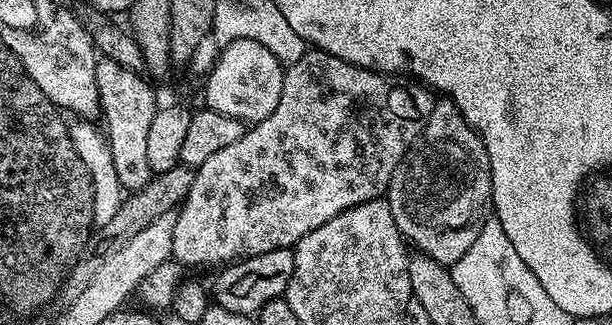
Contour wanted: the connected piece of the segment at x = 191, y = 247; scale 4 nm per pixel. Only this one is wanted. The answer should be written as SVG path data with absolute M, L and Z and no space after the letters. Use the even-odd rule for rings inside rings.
M308 50L302 55L302 60L289 65L282 74L282 93L280 102L276 102L276 110L268 114L268 118L257 121L253 126L247 127L246 133L232 146L224 146L208 158L194 173L194 181L188 190L186 199L176 212L176 226L172 230L172 257L183 266L189 264L218 264L225 265L239 258L259 256L271 252L274 248L293 249L294 245L304 238L304 234L312 234L316 226L324 226L328 218L336 218L344 210L352 206L360 206L369 200L379 199L389 189L392 174L401 165L406 152L416 137L424 130L428 118L432 114L436 103L436 96L425 84L413 78L399 78L394 74L373 72L367 68L357 68L354 64L344 62L327 52Z

